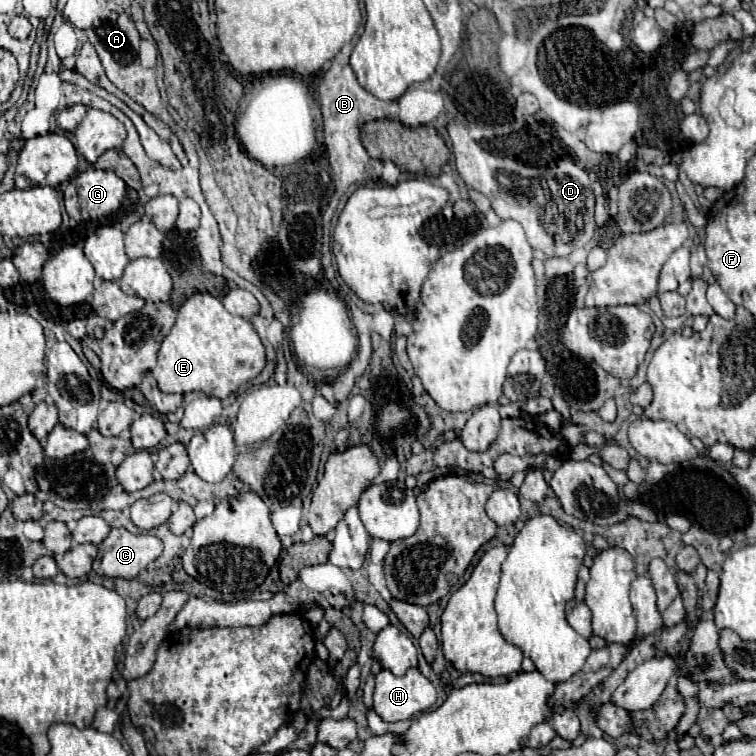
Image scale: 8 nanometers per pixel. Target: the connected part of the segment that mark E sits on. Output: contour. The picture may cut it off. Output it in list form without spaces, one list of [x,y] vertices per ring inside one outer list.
[[[193,294],[179,308],[177,322],[165,336],[157,366],[151,370],[161,392],[205,392],[207,396],[227,398],[241,384],[253,380],[265,368],[265,348],[253,324],[225,310],[211,294]]]

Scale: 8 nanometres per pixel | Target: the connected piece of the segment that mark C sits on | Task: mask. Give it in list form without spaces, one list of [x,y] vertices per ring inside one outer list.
[[[111,528],[107,538],[97,546],[97,574],[107,578],[135,578],[141,570],[147,568],[149,562],[157,560],[163,552],[163,542],[153,534],[131,534],[125,528]]]

